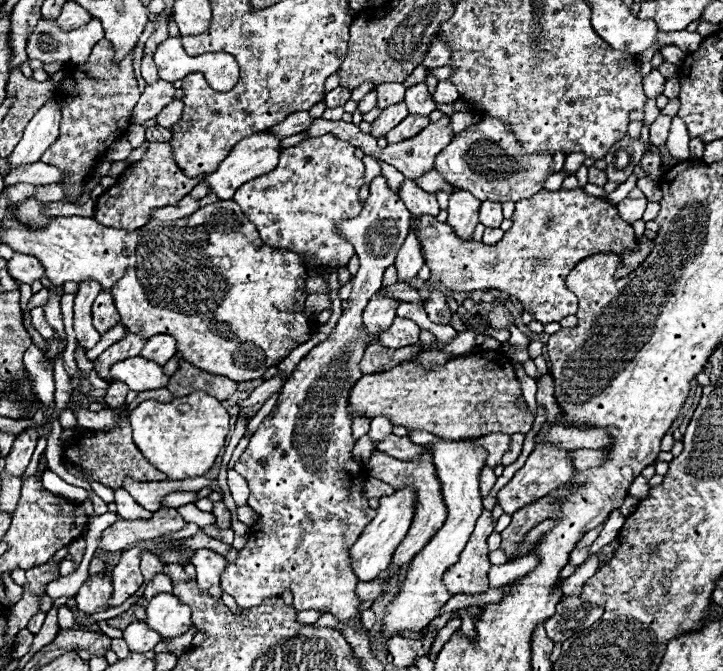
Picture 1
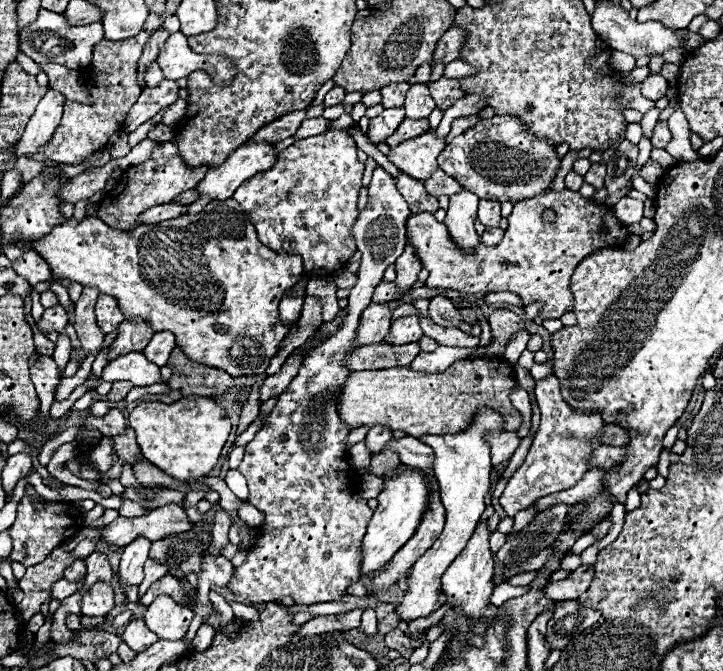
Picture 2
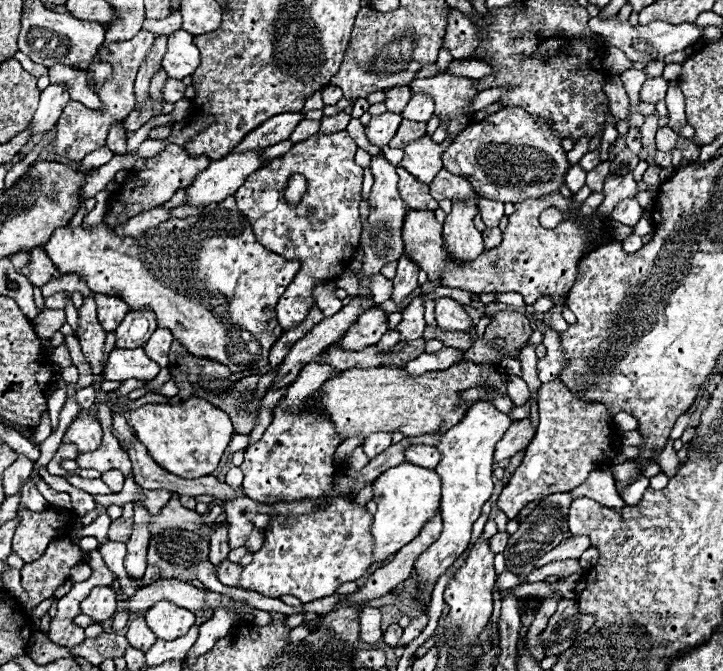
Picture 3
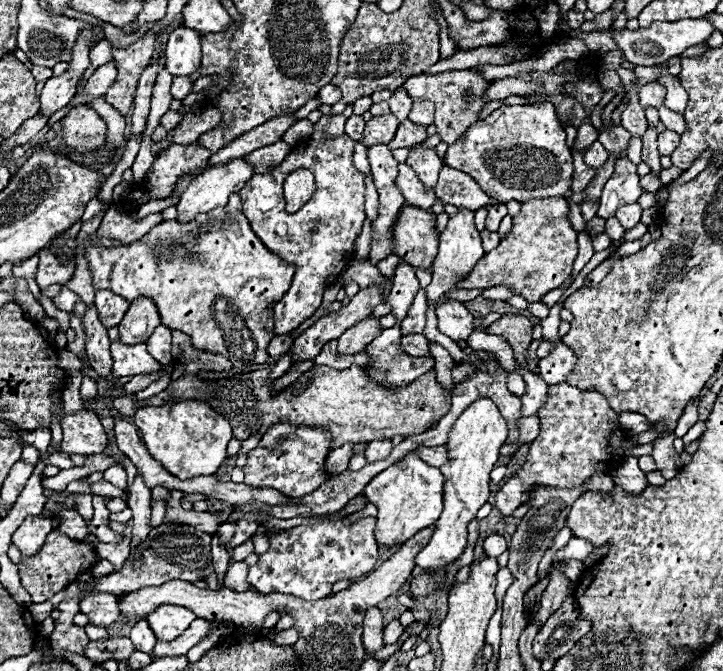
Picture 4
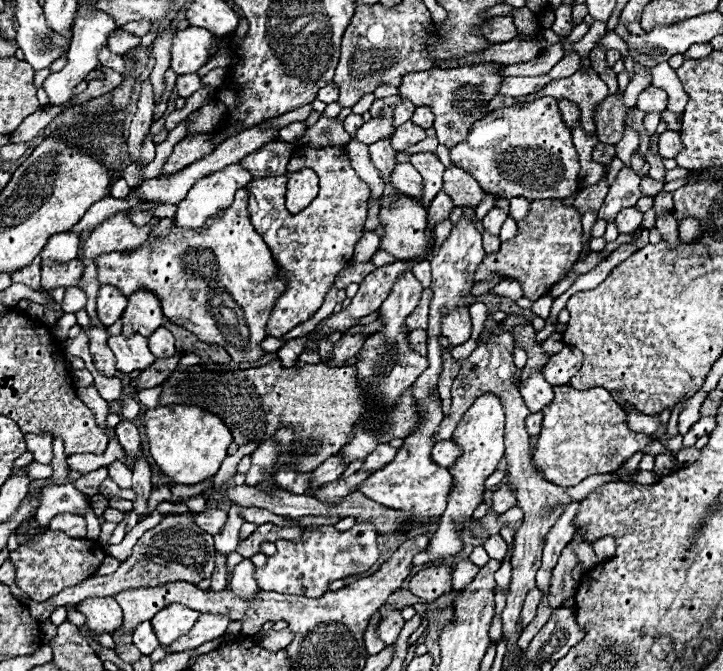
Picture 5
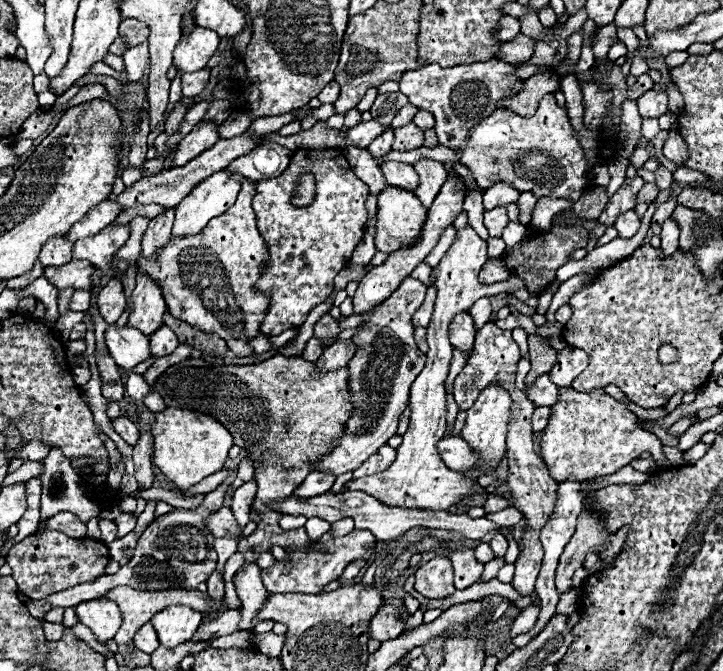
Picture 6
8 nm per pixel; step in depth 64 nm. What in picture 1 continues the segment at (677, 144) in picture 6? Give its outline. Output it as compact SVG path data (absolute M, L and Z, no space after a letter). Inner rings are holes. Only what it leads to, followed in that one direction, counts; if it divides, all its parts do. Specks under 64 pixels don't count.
M658 116L656 122L650 126L650 142L654 146L662 146L666 144L668 138L668 130L670 130L670 116Z

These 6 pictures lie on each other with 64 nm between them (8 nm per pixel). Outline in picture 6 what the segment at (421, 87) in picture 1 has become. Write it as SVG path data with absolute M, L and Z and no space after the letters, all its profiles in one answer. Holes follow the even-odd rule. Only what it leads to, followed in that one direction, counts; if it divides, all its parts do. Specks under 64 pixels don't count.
M418 110L418 114L414 116L414 124L422 130L430 130L430 128L434 128L434 116L426 110Z

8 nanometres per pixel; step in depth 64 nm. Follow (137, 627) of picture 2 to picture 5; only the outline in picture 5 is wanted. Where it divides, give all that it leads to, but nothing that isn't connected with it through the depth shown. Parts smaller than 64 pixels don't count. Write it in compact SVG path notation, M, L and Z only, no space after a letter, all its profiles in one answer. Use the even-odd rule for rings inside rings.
M142 622L142 624L134 630L132 640L134 640L134 644L138 646L138 650L140 650L142 654L152 654L152 652L160 646L160 642L158 642L158 638L156 638L150 622Z

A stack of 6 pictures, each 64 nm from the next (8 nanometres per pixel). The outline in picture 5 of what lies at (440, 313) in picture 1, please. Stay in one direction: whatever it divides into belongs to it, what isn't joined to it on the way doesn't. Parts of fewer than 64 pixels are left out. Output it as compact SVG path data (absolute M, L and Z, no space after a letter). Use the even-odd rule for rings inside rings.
M468 308L452 310L452 312L448 312L448 316L444 316L442 336L446 336L452 346L464 344L470 338L470 332L472 332L472 322L470 322Z

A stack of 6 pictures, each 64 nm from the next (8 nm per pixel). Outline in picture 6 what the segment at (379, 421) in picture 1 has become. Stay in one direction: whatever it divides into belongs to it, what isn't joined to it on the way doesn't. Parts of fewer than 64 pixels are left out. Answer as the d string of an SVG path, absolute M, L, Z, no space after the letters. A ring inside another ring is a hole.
M382 446L372 458L368 458L368 462L364 462L364 466L360 466L354 472L354 478L364 478L364 476L372 476L378 474L382 470L386 470L396 458L396 450L390 446Z

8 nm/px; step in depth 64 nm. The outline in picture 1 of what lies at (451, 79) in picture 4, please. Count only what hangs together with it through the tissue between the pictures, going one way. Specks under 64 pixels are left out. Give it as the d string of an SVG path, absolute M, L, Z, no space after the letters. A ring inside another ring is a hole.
M442 80L436 84L436 90L432 94L432 98L438 102L438 104L452 104L460 98L456 86L450 82L450 80Z

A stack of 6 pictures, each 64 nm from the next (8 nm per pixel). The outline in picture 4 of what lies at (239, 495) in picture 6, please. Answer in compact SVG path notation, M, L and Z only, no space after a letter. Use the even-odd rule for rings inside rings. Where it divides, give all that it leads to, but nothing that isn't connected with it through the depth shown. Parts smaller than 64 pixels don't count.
M226 520L226 522L220 524L220 528L218 528L216 534L218 534L222 546L228 546L228 544L230 544L230 540L232 540L232 536L234 536L234 530L236 530L236 522L234 522L234 520Z

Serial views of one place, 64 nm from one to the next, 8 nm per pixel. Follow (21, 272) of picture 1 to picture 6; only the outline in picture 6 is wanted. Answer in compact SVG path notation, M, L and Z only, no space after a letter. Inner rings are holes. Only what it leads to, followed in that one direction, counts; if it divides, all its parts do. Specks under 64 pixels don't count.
M68 262L64 266L48 266L44 268L44 276L58 290L92 290L92 272L94 266L90 262Z

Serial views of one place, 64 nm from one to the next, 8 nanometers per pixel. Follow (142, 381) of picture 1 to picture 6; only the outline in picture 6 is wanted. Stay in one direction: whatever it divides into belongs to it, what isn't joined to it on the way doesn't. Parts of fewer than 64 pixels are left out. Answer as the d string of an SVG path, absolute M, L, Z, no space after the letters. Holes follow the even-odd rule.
M110 324L106 328L106 344L110 356L116 360L120 368L132 370L150 356L148 336L144 336L140 330L132 326L118 328L116 324Z

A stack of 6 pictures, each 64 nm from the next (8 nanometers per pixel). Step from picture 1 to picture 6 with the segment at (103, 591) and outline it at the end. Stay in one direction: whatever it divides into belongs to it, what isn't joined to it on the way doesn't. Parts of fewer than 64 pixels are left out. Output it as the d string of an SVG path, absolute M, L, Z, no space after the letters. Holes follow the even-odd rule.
M104 598L80 602L80 606L76 606L76 618L80 624L88 626L96 640L102 644L112 640L122 624L120 608Z

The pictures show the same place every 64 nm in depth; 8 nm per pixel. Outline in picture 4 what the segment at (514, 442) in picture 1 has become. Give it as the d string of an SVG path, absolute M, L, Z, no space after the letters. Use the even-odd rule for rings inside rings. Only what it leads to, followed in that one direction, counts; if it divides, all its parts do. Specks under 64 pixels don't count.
M512 372L507 376L506 379L508 389L512 394L522 397L526 392L525 382L523 377L518 372Z

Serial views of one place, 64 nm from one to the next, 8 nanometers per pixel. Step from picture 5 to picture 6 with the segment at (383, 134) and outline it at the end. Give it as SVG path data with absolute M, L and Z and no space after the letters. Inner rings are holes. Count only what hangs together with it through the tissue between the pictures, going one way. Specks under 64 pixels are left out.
M376 120L360 122L352 128L346 128L344 138L346 138L348 146L368 148L368 142L372 142L372 138L376 138L376 134L380 134L380 130L384 130L384 124L378 124Z

